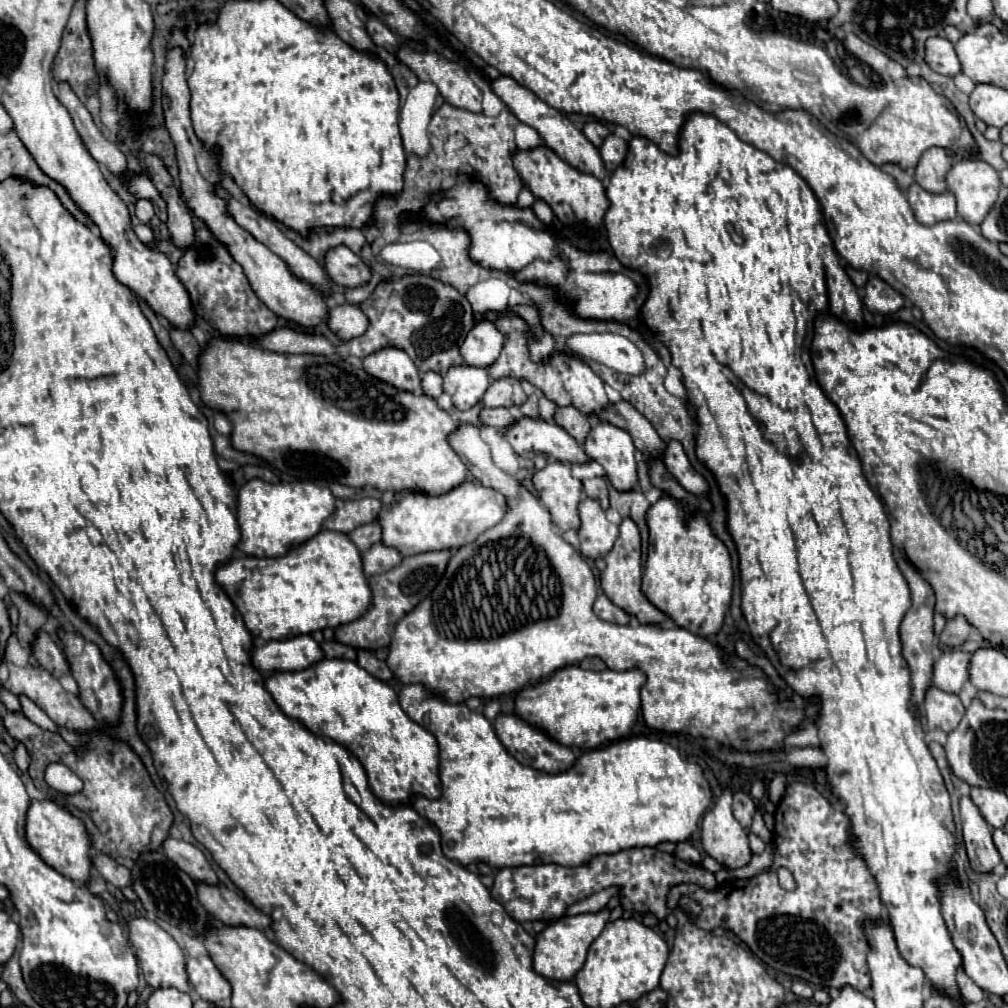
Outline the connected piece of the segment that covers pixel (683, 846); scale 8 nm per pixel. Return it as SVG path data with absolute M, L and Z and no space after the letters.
M679 843L675 855L677 855L679 859L687 861L687 863L693 863L693 865L701 863L701 855L699 855L699 851L697 851L693 845L689 845L689 843Z

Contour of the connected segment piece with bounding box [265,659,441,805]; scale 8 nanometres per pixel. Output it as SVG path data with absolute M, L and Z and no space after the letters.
M321 659L307 669L301 671L273 671L265 679L267 691L271 691L275 703L279 703L281 711L287 717L299 719L309 731L321 737L329 737L335 743L347 747L367 771L369 787L375 797L383 799L383 803L411 803L413 795L423 795L427 799L437 799L441 795L439 783L439 749L433 733L411 721L399 705L397 693L381 679L369 675L355 661L347 659Z

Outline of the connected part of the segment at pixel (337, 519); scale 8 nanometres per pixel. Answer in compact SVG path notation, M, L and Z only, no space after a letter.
M361 499L361 501L345 501L345 505L339 505L335 513L323 523L323 529L349 533L359 525L373 523L381 511L379 499Z

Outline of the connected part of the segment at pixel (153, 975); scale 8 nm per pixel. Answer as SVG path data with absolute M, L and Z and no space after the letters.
M139 917L139 919L133 919L129 923L129 941L137 953L137 959L139 959L139 965L143 969L143 975L145 975L145 981L159 989L159 987L175 987L183 993L191 993L191 983L189 983L189 977L187 977L187 969L185 969L185 955L183 951L179 949L177 941L167 933L163 931L155 921L151 919L145 919L145 917Z

